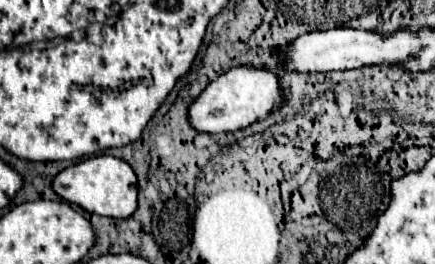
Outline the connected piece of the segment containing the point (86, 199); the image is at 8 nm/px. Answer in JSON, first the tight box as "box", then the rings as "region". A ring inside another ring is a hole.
{"box":[53,156,137,218],"region":[[[95,156],[79,164],[73,164],[59,172],[53,180],[53,190],[71,204],[81,206],[87,212],[109,216],[109,218],[129,218],[137,210],[137,176],[125,160],[115,156]]]}

